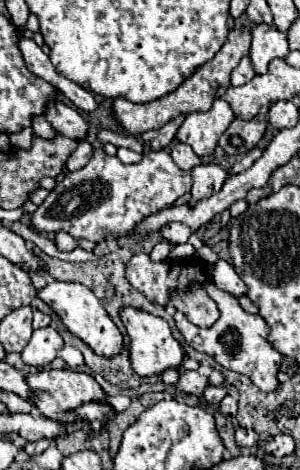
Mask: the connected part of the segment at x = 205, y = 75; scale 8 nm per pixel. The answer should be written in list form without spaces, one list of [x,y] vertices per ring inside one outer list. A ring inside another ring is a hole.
[[[238,28],[238,30],[232,30],[226,38],[226,42],[222,44],[222,48],[218,50],[218,54],[202,64],[188,80],[184,80],[182,86],[178,86],[174,92],[158,98],[158,100],[152,100],[152,102],[146,102],[146,104],[134,104],[126,98],[116,98],[114,104],[112,104],[112,112],[114,112],[114,118],[118,120],[118,124],[128,132],[128,134],[144,134],[148,130],[158,130],[162,128],[164,124],[168,124],[172,118],[180,116],[180,114],[190,114],[190,112],[206,112],[210,110],[212,102],[214,102],[214,96],[216,96],[216,90],[218,88],[228,88],[230,86],[230,72],[238,66],[240,58],[248,54],[248,46],[250,46],[250,28]]]

